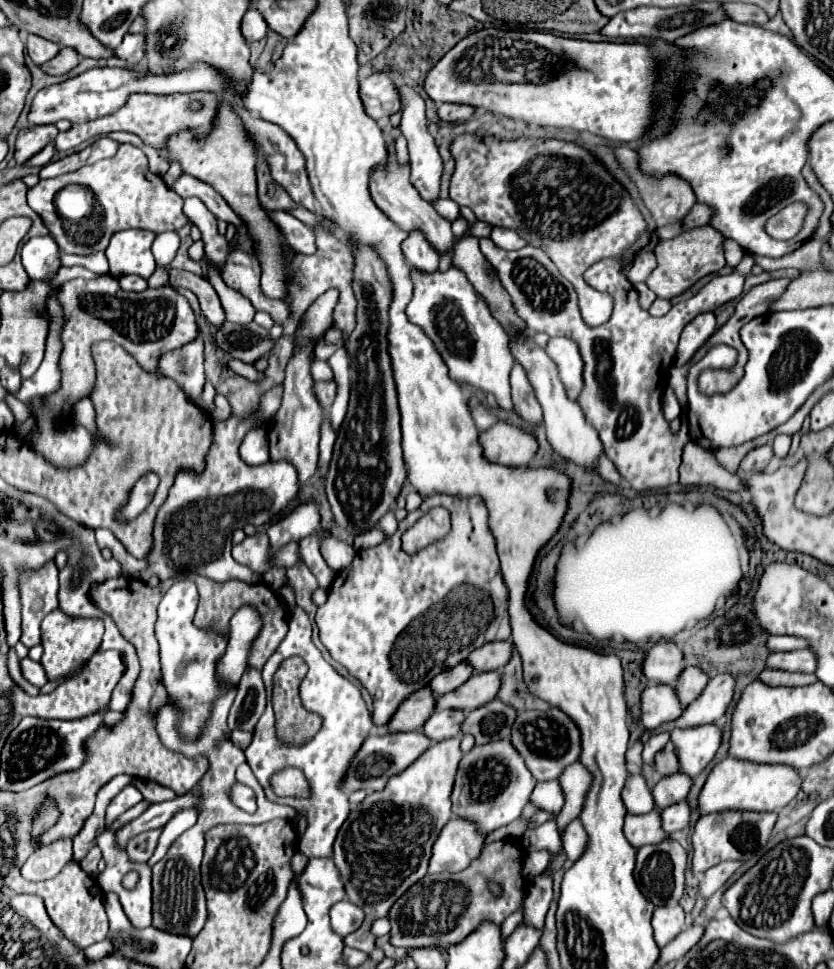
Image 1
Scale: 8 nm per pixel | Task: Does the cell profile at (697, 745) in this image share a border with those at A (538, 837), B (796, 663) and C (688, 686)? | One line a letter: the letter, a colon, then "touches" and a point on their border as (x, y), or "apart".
A: apart
B: apart
C: apart

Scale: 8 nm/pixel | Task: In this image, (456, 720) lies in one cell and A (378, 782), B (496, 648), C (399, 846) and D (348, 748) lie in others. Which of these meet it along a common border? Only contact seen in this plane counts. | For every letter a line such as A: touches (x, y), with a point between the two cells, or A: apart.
A: touches (427, 735)
B: apart
C: touches (447, 738)
D: apart

